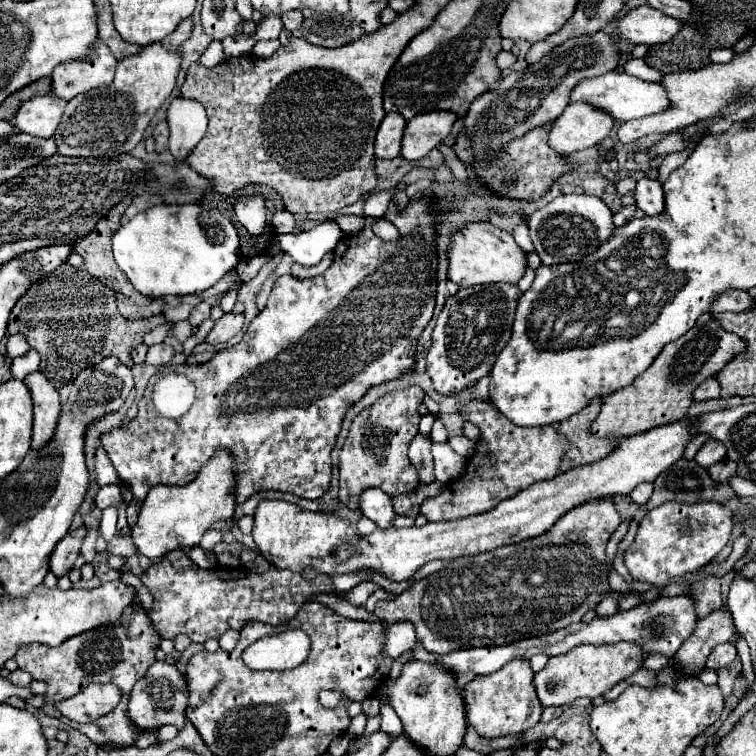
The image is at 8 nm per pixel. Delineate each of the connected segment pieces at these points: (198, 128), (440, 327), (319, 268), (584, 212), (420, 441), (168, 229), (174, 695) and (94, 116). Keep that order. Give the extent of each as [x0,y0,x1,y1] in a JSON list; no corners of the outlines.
[[166,97,206,161],[426,285,522,395],[291,253,332,279],[528,195,614,265],[410,435,434,485],[112,203,240,297],[128,661,188,731],[54,43,182,157]]

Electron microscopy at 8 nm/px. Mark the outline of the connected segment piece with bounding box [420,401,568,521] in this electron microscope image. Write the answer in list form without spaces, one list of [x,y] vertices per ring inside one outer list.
[[[472,401],[464,407],[468,421],[480,427],[482,437],[476,447],[476,455],[468,461],[460,479],[448,483],[444,491],[422,503],[420,513],[428,521],[456,521],[470,515],[486,513],[500,501],[514,497],[536,481],[546,481],[558,475],[562,455],[566,451],[566,437],[558,435],[554,425],[548,427],[518,427],[504,417],[490,401]]]

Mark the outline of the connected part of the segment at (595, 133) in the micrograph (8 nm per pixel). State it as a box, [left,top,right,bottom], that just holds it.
[550,101,614,155]

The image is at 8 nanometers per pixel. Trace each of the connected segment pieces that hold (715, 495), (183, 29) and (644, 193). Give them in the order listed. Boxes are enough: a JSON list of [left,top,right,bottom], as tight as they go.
[[644,459,736,511],[160,17,194,49],[634,177,664,215]]

